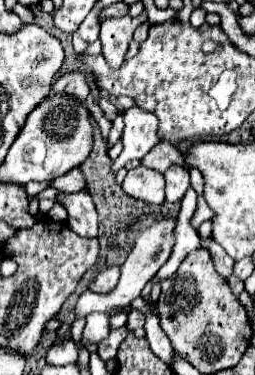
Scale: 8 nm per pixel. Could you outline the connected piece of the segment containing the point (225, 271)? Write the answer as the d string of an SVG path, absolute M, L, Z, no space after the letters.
M209 237L209 239L203 239L203 241L201 241L201 247L205 247L205 249L211 253L217 273L219 273L221 277L229 279L229 277L233 275L233 259L225 253L225 249L223 249L219 243L215 243L211 237Z

